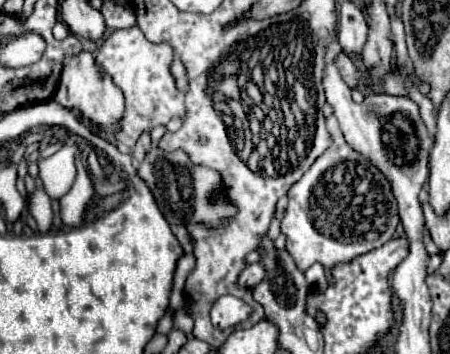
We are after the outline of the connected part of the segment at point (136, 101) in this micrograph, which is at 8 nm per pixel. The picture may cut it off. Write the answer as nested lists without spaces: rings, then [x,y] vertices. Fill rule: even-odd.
[[[139,27],[117,29],[101,45],[101,53],[95,55],[97,63],[111,75],[113,83],[125,95],[125,113],[117,123],[117,143],[135,147],[143,131],[153,131],[157,125],[169,123],[173,117],[185,119],[187,107],[183,103],[185,91],[181,91],[171,75],[169,67],[175,61],[173,47],[169,43],[151,43],[143,37]]]

